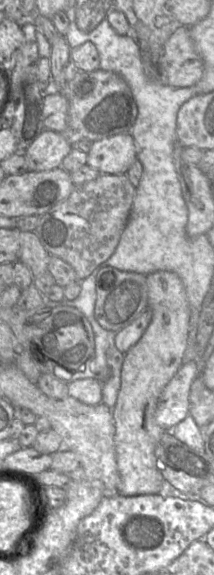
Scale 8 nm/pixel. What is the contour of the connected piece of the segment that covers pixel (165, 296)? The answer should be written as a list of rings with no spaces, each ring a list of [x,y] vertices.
[[[156,271],[147,275],[148,308],[152,311],[152,320],[141,339],[125,354],[121,387],[116,405],[113,408],[115,423],[115,450],[120,481],[117,493],[123,496],[149,495],[160,492],[173,492],[173,487],[163,478],[158,469],[155,448],[165,432],[155,420],[155,412],[160,395],[178,369],[188,346],[190,305],[185,287],[180,277],[170,271]]]

